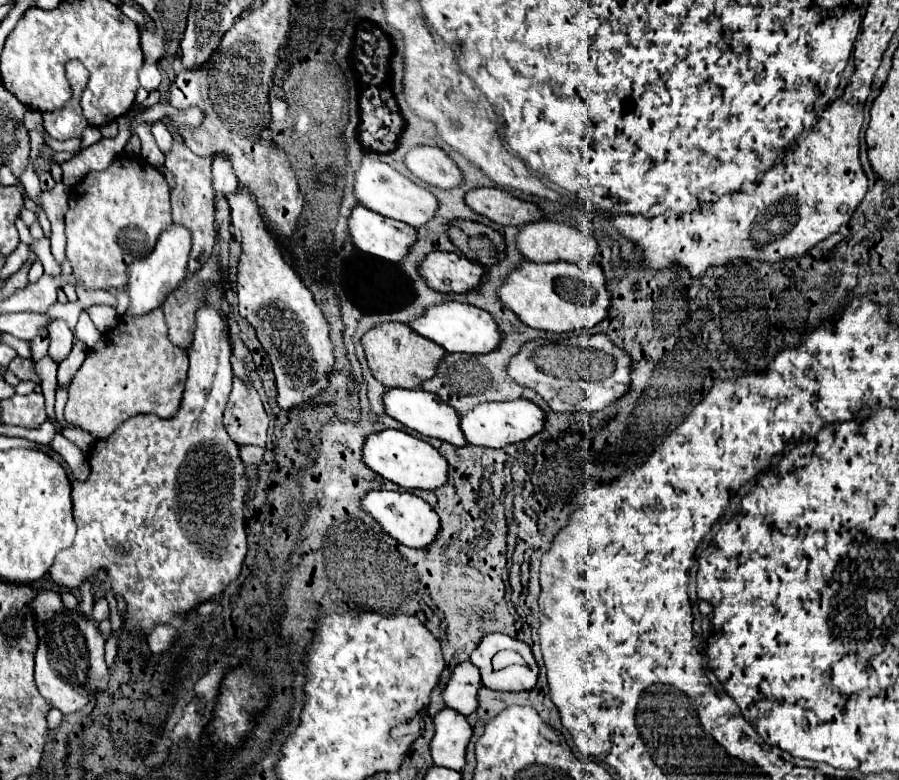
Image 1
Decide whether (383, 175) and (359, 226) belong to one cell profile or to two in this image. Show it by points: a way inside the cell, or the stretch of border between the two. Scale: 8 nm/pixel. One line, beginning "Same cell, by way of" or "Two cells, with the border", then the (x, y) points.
Two cells, with the border (362, 204), (364, 207), (384, 217), (403, 221), (417, 228)

